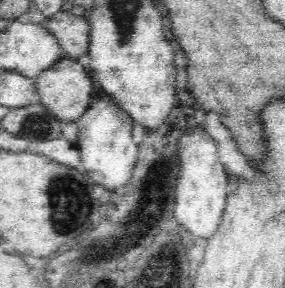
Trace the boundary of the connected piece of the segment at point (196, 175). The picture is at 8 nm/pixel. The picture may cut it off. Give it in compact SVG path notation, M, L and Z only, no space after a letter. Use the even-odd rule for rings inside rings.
M199 125L188 129L184 135L178 137L175 153L180 163L180 173L175 185L174 217L190 233L194 233L197 239L202 238L208 241L218 231L218 224L225 210L228 173L220 163L215 142Z

